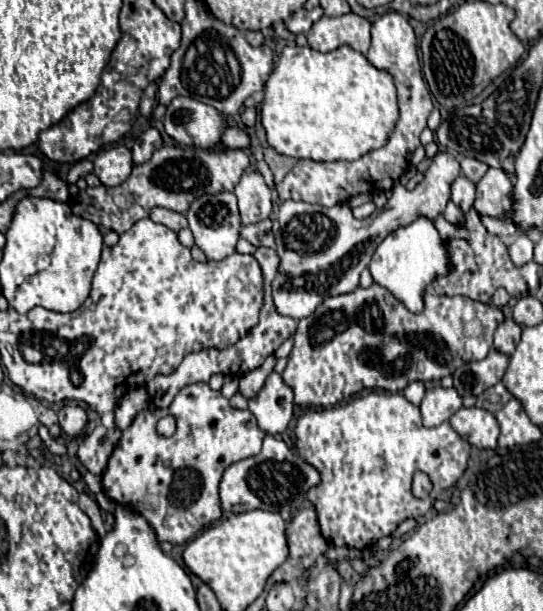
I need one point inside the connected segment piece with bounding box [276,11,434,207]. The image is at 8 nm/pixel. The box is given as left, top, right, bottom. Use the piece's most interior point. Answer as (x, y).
(393, 49)

